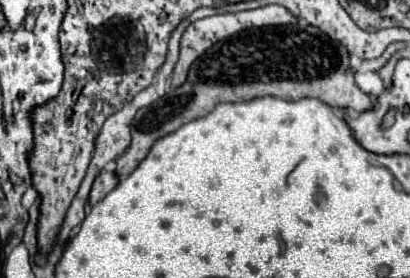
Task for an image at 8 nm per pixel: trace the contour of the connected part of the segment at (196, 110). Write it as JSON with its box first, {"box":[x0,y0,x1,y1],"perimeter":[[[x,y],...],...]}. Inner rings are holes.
{"box":[116,24,372,180],"perimeter":[[[308,24],[268,26],[238,32],[212,48],[208,48],[188,70],[182,86],[160,98],[158,102],[140,108],[132,120],[132,144],[116,160],[116,176],[124,180],[148,154],[152,144],[178,130],[182,124],[202,118],[220,102],[246,102],[258,96],[278,96],[284,100],[318,98],[332,108],[350,108],[364,112],[372,108],[372,100],[364,94],[350,72],[348,50]]]}

